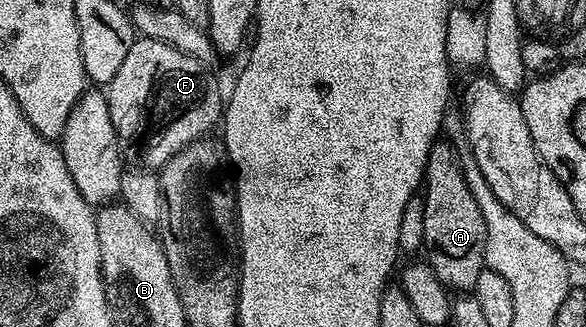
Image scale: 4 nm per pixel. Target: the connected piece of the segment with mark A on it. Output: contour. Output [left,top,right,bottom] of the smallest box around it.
[423,140,487,292]

